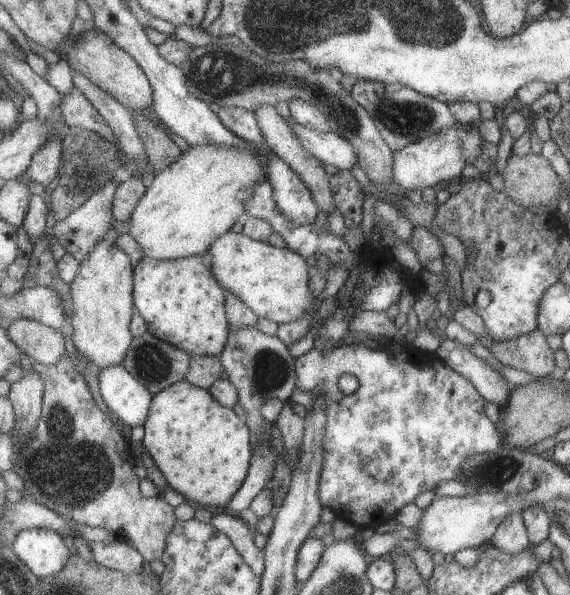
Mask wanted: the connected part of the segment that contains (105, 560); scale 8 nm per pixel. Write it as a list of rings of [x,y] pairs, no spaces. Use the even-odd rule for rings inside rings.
[[[119,538],[114,543],[96,542],[94,548],[95,560],[103,566],[125,574],[143,572],[144,555],[132,544],[124,543]]]

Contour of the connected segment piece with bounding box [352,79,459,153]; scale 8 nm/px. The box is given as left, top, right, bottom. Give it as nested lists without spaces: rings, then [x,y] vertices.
[[[359,79],[352,88],[352,94],[359,105],[371,114],[383,139],[395,153],[459,124],[447,102],[421,94],[411,86]]]

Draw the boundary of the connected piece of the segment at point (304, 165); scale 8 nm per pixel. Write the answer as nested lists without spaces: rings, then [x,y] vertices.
[[[263,106],[263,108],[259,108],[256,114],[261,130],[263,130],[265,138],[267,138],[267,146],[273,150],[273,153],[277,152],[303,178],[303,182],[307,182],[307,186],[314,192],[315,202],[319,204],[322,212],[327,213],[327,215],[337,212],[338,208],[331,191],[330,176],[325,172],[325,164],[321,163],[321,160],[318,160],[309,150],[305,149],[305,146],[301,144],[301,140],[293,134],[293,129],[291,130],[287,120],[277,112],[275,106]]]

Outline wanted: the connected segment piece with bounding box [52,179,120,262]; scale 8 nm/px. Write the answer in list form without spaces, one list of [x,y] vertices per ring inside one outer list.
[[[120,179],[116,182],[107,182],[107,186],[103,186],[99,192],[95,192],[95,195],[75,213],[72,213],[65,220],[61,220],[58,223],[53,223],[53,234],[56,239],[67,248],[69,254],[73,254],[77,260],[85,262],[89,258],[89,252],[97,246],[105,236],[107,232],[111,230],[113,226],[113,200],[119,188]]]

